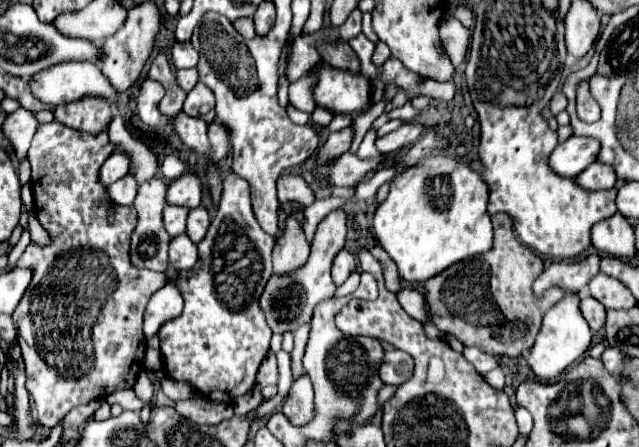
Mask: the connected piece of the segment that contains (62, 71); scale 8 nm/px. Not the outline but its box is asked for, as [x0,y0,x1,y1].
[30,61,118,105]

